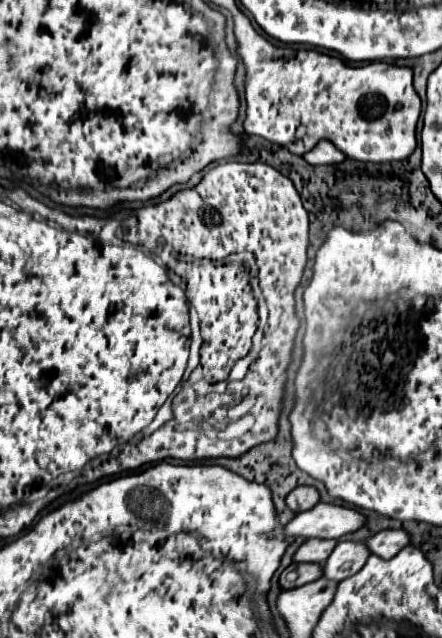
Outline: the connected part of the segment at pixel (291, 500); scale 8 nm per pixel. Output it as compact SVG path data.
M295 487L285 501L293 513L301 513L303 509L311 509L319 503L319 493L315 487Z

